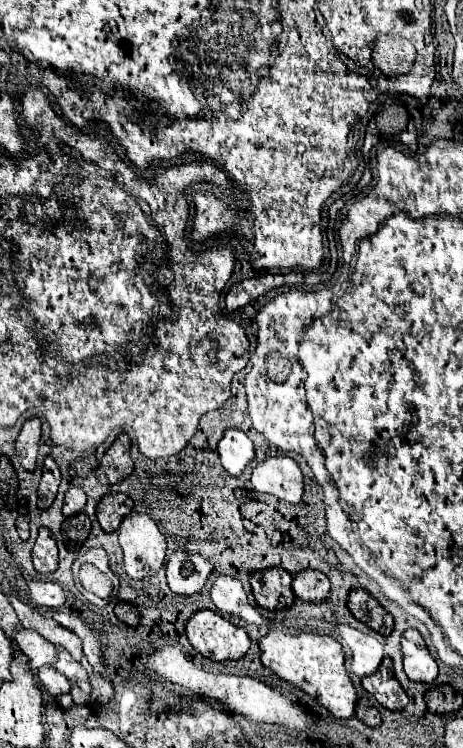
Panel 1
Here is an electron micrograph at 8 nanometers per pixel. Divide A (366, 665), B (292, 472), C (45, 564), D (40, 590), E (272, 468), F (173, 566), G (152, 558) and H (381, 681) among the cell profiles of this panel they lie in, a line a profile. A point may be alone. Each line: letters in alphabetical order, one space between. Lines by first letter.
A
B E
C
D
F
G
H

